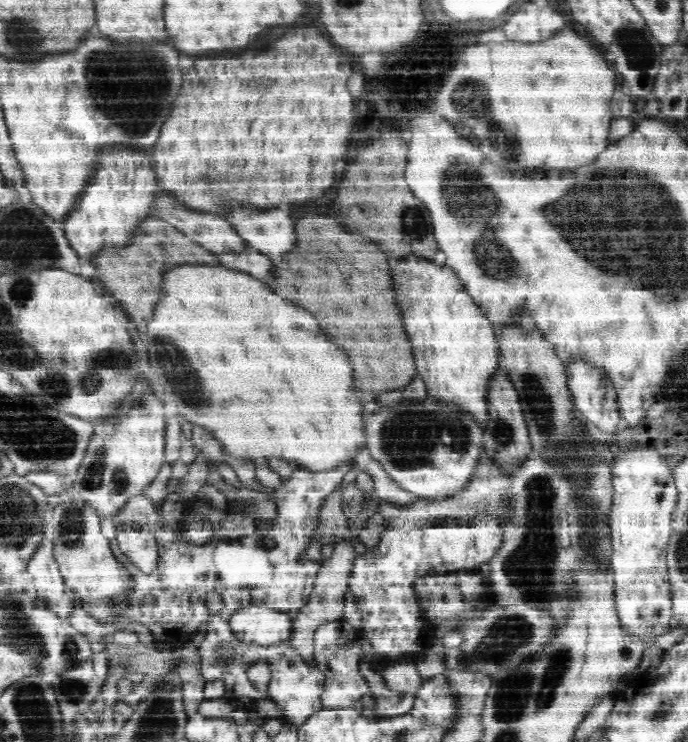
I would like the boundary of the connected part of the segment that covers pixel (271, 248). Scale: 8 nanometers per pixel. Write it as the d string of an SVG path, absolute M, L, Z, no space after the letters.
M288 204L264 214L240 210L234 218L228 220L233 222L252 250L268 255L275 261L290 255L298 246L296 220L292 218Z

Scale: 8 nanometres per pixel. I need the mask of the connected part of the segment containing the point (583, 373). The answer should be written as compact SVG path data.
M586 363L566 366L567 385L584 420L606 434L616 434L620 414L614 404L615 390L602 371Z

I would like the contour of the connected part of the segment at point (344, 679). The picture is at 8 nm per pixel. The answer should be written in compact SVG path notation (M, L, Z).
M342 620L326 621L319 624L313 632L313 645L315 646L316 664L318 670L326 675L325 688L322 693L322 707L352 707L370 687L360 674L360 656L363 643L362 634L350 628L350 625Z

